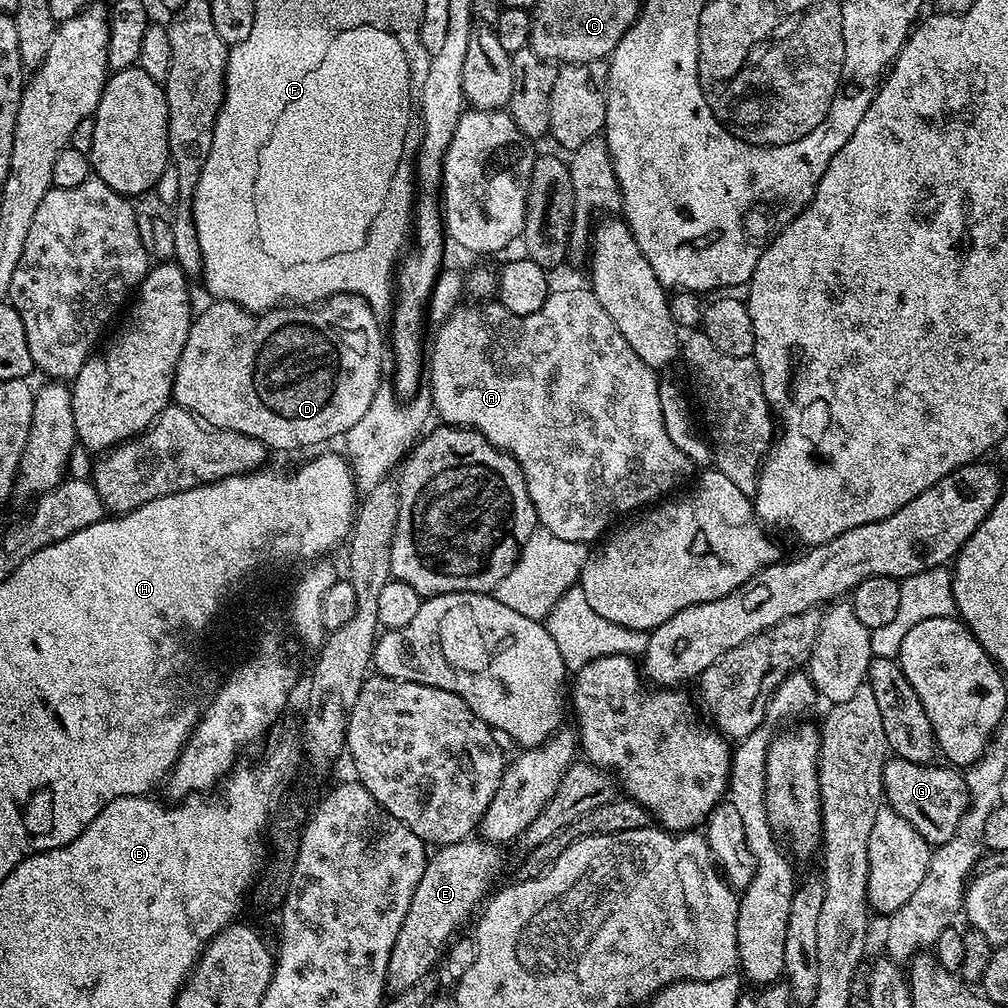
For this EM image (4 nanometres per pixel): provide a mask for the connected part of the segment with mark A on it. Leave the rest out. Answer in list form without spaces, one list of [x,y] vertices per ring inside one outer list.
[[[587,287],[549,291],[546,302],[542,302],[542,307],[534,310],[534,314],[525,316],[510,314],[510,310],[506,310],[506,306],[498,302],[464,302],[457,306],[435,331],[436,337],[433,340],[431,337],[430,355],[426,360],[426,384],[427,387],[428,384],[432,387],[432,404],[436,407],[437,414],[441,416],[439,419],[454,428],[472,428],[487,438],[493,447],[517,460],[525,476],[526,490],[530,494],[530,502],[534,504],[536,519],[541,529],[568,542],[587,545],[590,540],[599,541],[609,531],[608,523],[615,516],[620,516],[623,512],[635,513],[675,493],[679,489],[676,487],[688,475],[689,477],[693,475],[692,461],[686,458],[686,454],[682,454],[682,450],[678,450],[678,446],[674,446],[674,442],[670,442],[670,434],[666,434],[666,422],[662,422],[660,401],[661,381],[656,380],[657,373],[650,366],[646,366],[646,362],[642,362],[638,354],[634,354],[630,342],[622,338],[618,326],[614,326],[606,310],[602,310],[602,302],[598,302],[598,298]]]

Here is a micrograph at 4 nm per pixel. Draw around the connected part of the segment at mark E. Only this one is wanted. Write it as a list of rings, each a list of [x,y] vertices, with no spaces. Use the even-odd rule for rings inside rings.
[[[469,838],[437,847],[429,855],[422,882],[418,882],[418,890],[414,890],[414,898],[410,898],[410,910],[406,910],[402,930],[398,930],[398,938],[394,938],[394,950],[390,950],[387,987],[393,993],[408,991],[423,976],[429,975],[435,964],[437,967],[441,963],[450,941],[457,935],[456,927],[472,911],[475,913],[485,899],[488,880],[500,868],[500,852],[497,845],[483,838]]]

